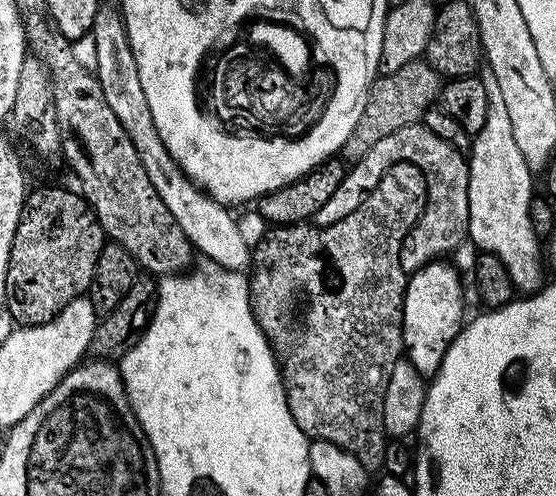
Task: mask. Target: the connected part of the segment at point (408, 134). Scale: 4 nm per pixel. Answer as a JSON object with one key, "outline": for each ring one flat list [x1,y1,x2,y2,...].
{"outline":[[406,125,401,131,393,131,393,135,385,135,377,147,354,162,353,169,359,173,375,173,382,175,389,167,393,167,399,161,413,163,425,175,427,184,427,206,423,213,431,213,431,209,451,209,451,213,459,213,459,219,451,217,451,226,466,226,469,215,469,171,467,170,467,157,460,150,454,149,445,139,437,139,433,131,429,131,426,125]]}

